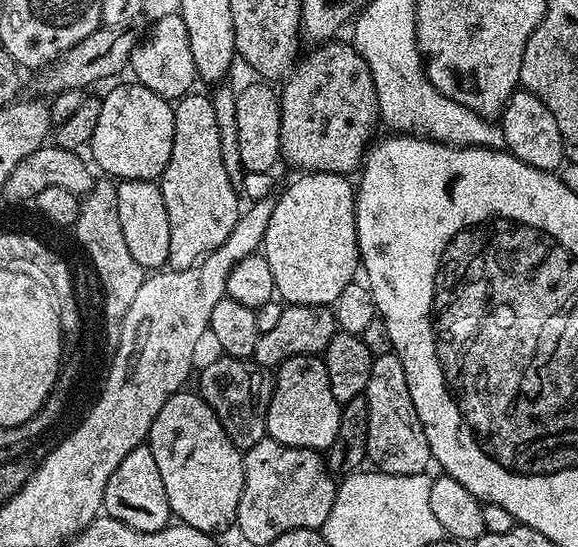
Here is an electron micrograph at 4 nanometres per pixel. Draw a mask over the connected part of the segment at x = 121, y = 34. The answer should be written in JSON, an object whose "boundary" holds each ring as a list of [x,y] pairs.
{"boundary":[[[95,28],[82,42],[78,42],[69,52],[63,52],[56,60],[53,60],[47,68],[39,73],[36,80],[36,88],[45,97],[51,98],[58,92],[65,92],[71,88],[88,90],[91,84],[99,80],[108,80],[116,76],[124,67],[129,67],[134,53],[138,47],[138,39],[132,30],[122,28]]]}

